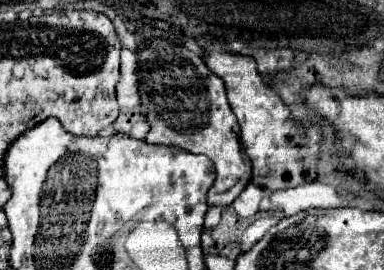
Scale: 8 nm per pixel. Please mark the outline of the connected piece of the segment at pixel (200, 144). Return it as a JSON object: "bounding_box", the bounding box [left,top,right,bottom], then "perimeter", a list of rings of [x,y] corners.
{"bounding_box":[137,37,251,207],"perimeter":[[[153,37],[145,43],[145,47],[137,49],[137,77],[139,77],[141,105],[147,109],[145,117],[151,127],[145,141],[151,145],[175,145],[191,153],[207,155],[217,169],[217,179],[213,187],[207,191],[207,203],[221,207],[231,205],[237,199],[237,195],[245,189],[245,183],[251,181],[251,163],[247,161],[247,155],[241,145],[239,125],[227,101],[225,83],[207,69],[201,55],[195,55],[185,45],[177,45],[161,37]]]}

